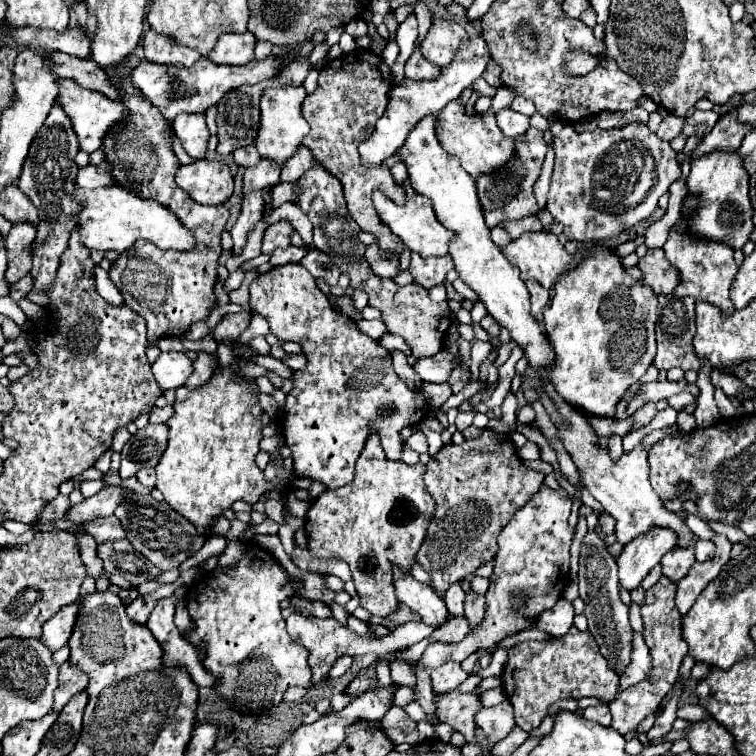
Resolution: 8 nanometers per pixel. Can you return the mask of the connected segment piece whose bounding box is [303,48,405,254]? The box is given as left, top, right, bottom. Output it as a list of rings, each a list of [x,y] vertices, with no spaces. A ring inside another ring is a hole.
[[[357,48],[337,60],[327,62],[319,72],[317,90],[303,100],[303,116],[311,126],[311,132],[303,138],[303,146],[307,146],[315,154],[317,162],[329,174],[339,178],[345,190],[349,214],[355,218],[361,230],[373,232],[377,236],[377,244],[383,254],[401,254],[403,248],[399,246],[391,230],[383,224],[383,220],[379,220],[379,214],[375,212],[375,206],[371,202],[371,194],[375,190],[381,190],[385,196],[405,202],[405,188],[403,184],[395,182],[389,166],[371,164],[371,168],[363,168],[363,164],[359,162],[359,144],[367,140],[367,136],[371,136],[375,122],[385,112],[391,84],[391,70],[383,64],[381,56],[371,50]]]

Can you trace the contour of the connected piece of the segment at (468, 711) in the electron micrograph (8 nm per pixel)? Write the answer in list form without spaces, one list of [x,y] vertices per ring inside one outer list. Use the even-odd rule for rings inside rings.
[[[459,688],[445,692],[443,696],[435,694],[435,716],[439,722],[447,722],[457,732],[461,732],[467,742],[475,738],[475,714],[483,708],[481,696],[473,692],[461,692]]]

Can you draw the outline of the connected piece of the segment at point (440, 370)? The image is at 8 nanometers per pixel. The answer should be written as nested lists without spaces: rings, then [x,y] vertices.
[[[443,350],[431,358],[423,358],[423,360],[417,360],[413,364],[413,370],[415,374],[423,380],[423,382],[435,382],[435,384],[441,384],[441,382],[447,382],[451,370],[455,366],[461,364],[461,358],[457,356],[455,360]]]

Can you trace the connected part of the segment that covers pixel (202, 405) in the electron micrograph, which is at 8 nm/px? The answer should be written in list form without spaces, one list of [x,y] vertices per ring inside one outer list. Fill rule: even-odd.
[[[219,368],[219,372],[201,388],[187,388],[181,386],[175,390],[175,414],[167,420],[169,424],[169,446],[163,452],[157,470],[157,490],[165,496],[165,502],[191,520],[199,534],[207,538],[211,524],[223,514],[225,508],[231,508],[237,500],[243,500],[247,504],[255,504],[261,500],[265,492],[276,488],[278,485],[285,485],[287,480],[282,477],[267,482],[263,476],[263,470],[255,464],[255,454],[259,452],[261,442],[261,406],[257,404],[255,390],[249,386],[249,380],[237,378],[231,370]]]

